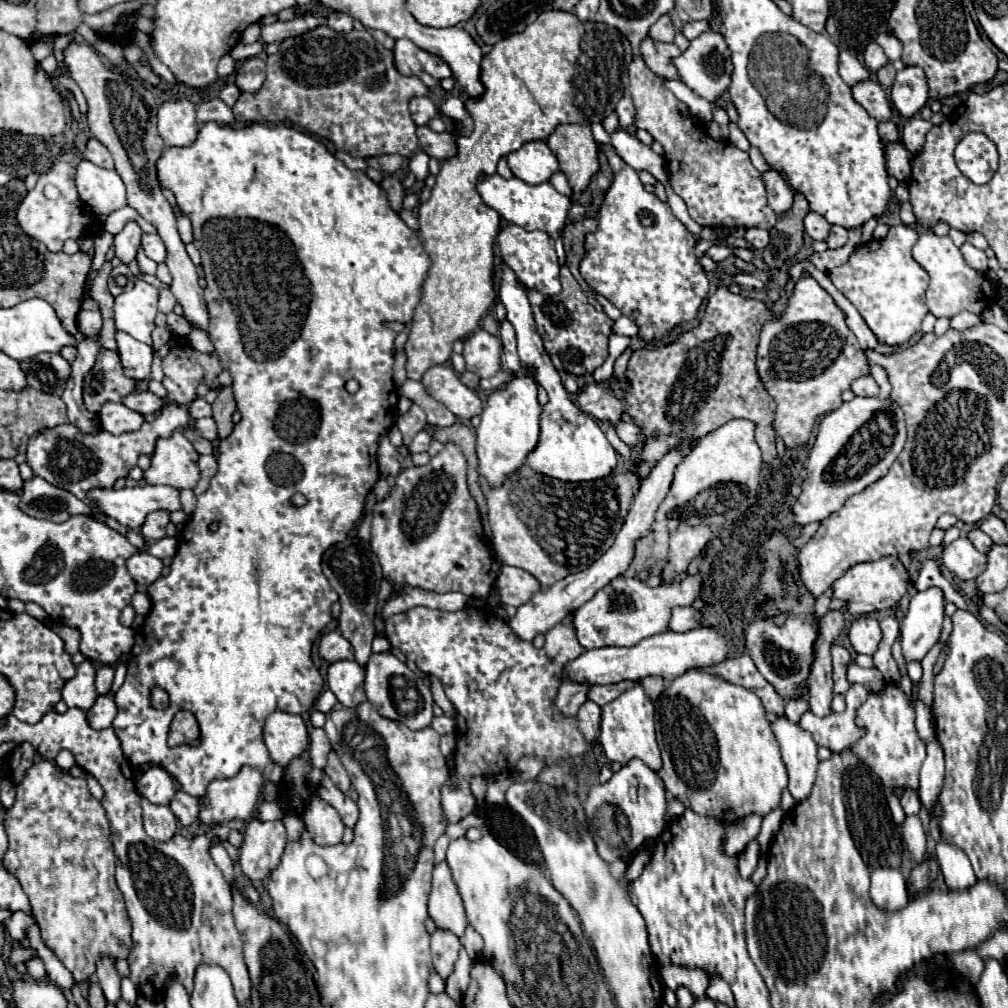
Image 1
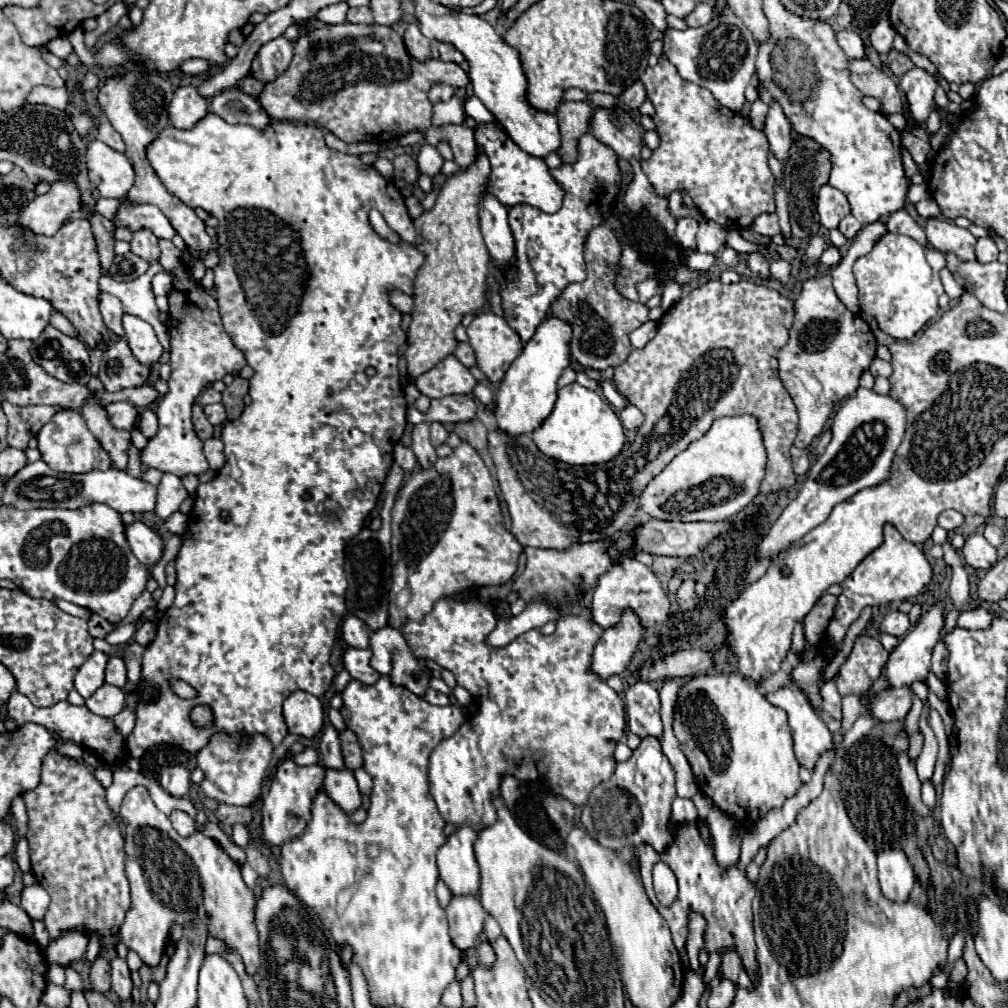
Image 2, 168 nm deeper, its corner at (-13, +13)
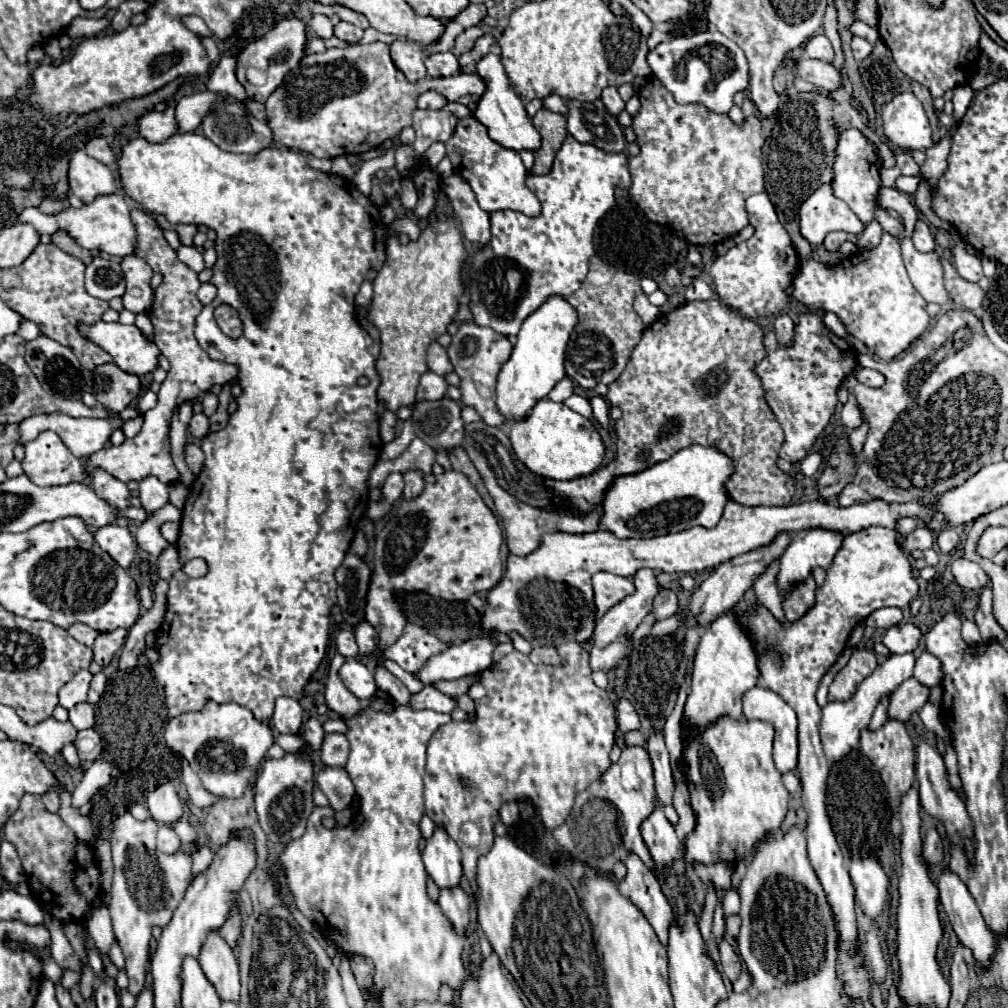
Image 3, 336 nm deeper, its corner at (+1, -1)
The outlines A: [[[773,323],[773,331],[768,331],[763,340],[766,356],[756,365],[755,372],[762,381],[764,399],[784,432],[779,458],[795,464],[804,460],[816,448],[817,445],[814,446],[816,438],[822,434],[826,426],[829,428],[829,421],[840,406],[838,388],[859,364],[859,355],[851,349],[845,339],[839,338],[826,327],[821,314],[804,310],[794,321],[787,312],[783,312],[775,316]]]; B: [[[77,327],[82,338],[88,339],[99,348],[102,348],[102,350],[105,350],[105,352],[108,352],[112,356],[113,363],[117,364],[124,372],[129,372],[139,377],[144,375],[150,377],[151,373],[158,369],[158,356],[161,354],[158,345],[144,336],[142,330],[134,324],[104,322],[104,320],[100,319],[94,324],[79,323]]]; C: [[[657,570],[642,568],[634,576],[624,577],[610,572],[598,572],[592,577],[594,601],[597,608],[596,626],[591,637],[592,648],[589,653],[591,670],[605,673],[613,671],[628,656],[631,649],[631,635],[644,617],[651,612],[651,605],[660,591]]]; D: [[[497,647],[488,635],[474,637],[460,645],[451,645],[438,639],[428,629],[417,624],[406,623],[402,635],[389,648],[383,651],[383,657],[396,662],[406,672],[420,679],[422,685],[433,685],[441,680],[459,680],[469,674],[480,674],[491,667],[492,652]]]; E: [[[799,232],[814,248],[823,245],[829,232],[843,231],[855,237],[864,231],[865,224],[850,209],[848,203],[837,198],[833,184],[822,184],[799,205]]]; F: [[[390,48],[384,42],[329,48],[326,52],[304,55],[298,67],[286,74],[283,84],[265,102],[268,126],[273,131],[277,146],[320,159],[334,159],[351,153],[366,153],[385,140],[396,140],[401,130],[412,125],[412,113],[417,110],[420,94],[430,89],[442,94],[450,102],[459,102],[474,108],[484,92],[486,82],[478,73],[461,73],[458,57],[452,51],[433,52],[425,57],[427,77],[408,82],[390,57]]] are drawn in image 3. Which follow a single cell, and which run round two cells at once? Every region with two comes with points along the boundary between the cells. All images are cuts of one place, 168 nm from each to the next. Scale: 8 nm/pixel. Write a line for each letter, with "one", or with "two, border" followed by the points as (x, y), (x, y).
A: two, border (796, 321), (793, 329), (793, 342), (787, 346), (781, 346), (776, 341), (773, 330)
B: one
C: two, border (631, 577), (634, 590), (597, 619)
D: two, border (451, 645), (432, 655), (415, 674)
E: one
F: two, border (460, 73), (444, 77), (427, 76)

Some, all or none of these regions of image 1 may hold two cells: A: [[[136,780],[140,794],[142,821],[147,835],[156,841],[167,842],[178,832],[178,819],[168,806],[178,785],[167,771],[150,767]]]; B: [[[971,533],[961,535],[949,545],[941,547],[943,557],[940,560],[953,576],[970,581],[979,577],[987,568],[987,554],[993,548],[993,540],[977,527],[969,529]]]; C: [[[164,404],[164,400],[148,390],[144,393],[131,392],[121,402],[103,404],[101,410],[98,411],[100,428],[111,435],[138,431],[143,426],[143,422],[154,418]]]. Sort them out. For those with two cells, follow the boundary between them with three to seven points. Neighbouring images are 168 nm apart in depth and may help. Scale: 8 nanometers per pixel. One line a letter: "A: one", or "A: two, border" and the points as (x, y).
A: two, border (140, 796), (142, 795), (157, 804), (167, 805)
B: two, border (966, 536), (979, 551), (985, 552)
C: two, border (120, 402), (140, 412), (146, 418)

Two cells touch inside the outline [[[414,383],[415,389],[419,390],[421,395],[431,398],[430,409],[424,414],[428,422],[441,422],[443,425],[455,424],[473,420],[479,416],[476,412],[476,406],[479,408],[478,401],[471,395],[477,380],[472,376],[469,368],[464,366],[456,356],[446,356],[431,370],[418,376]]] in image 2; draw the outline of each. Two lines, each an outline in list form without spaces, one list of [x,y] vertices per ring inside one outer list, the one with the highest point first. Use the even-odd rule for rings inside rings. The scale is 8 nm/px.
[[[451,355],[418,376],[414,383],[415,389],[419,390],[421,395],[437,399],[448,395],[471,394],[477,380],[468,367]]]
[[[471,394],[448,395],[443,398],[431,399],[430,409],[424,416],[430,423],[455,424],[473,420],[479,416],[476,406],[479,408],[478,401]]]

